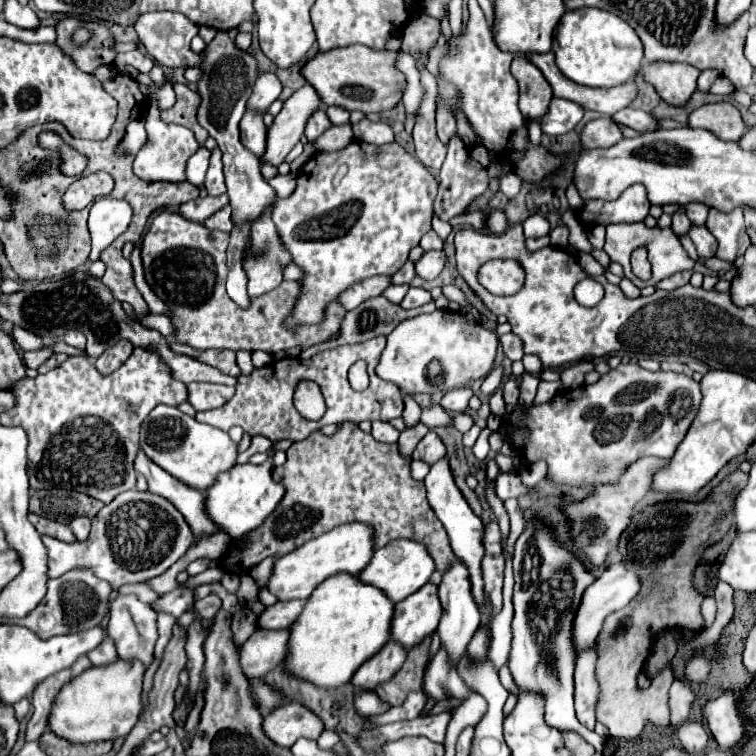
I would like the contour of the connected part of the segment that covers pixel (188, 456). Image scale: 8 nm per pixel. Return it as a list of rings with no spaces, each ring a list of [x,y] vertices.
[[[161,404],[153,408],[141,428],[141,450],[165,472],[195,490],[211,488],[221,472],[233,468],[237,464],[237,448],[239,444],[233,442],[227,432],[197,422],[177,406]]]

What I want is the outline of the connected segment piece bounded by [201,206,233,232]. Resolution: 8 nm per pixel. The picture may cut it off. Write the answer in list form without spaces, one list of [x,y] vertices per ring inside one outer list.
[[[223,206],[219,212],[215,212],[211,218],[207,218],[207,220],[203,220],[201,222],[207,230],[211,228],[211,230],[223,230],[223,232],[231,232],[233,228],[231,228],[231,208],[227,208],[227,206]]]

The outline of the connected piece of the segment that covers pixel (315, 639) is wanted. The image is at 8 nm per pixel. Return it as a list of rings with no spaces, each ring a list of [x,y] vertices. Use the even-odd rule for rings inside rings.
[[[337,572],[315,588],[299,620],[291,626],[291,656],[285,666],[295,676],[321,688],[349,684],[359,666],[389,642],[393,614],[395,602],[383,590],[361,582],[349,572]]]

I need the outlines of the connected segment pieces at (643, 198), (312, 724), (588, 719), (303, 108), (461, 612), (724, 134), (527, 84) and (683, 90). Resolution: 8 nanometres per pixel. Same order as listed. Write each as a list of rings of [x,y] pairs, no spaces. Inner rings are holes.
[[[641,184],[629,186],[615,200],[583,200],[579,208],[579,222],[585,230],[591,230],[597,222],[603,226],[611,222],[641,222],[649,214],[651,202],[647,200],[647,190]]]
[[[289,702],[265,716],[263,730],[275,744],[291,748],[299,738],[317,740],[319,734],[325,730],[325,724],[307,706],[299,702]]]
[[[597,646],[585,648],[579,654],[575,666],[575,710],[581,724],[589,730],[595,728],[595,708],[599,700],[599,682],[595,678],[595,664],[597,664]]]
[[[311,84],[301,86],[275,116],[273,126],[267,130],[267,156],[263,162],[279,166],[291,148],[301,140],[307,120],[323,106],[317,90]]]
[[[455,562],[443,574],[443,580],[439,584],[439,598],[441,598],[441,606],[443,606],[443,616],[437,626],[437,634],[441,638],[441,646],[447,650],[451,666],[457,668],[471,642],[471,636],[475,634],[475,628],[479,628],[479,620],[481,620],[477,604],[475,604],[475,600],[471,600],[471,582],[467,580],[467,568],[463,568],[463,564]]]
[[[715,102],[705,104],[691,112],[689,116],[691,128],[705,128],[715,132],[723,140],[739,142],[747,134],[747,126],[741,120],[741,112],[731,102]]]
[[[517,54],[511,64],[511,74],[519,82],[519,110],[525,118],[541,118],[551,104],[553,90],[545,76],[525,56]]]
[[[653,62],[653,64],[643,64],[639,72],[649,84],[655,86],[657,94],[671,106],[687,104],[697,88],[699,70],[687,64]]]

